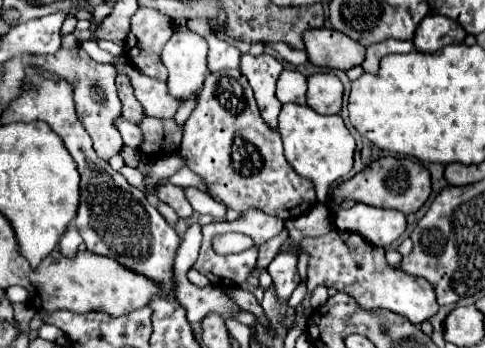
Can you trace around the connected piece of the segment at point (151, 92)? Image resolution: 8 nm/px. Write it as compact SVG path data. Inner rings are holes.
M115 61L113 67L117 69L117 73L123 73L131 79L131 85L135 89L135 97L143 105L147 115L167 119L167 117L173 117L177 113L179 99L175 97L175 101L171 101L171 95L169 95L167 85L163 81L157 81L157 79L151 79L151 77L139 73L129 63Z

